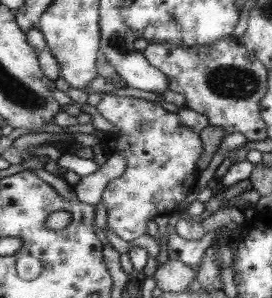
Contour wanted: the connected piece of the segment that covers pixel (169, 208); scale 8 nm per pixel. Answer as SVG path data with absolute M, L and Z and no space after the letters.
M103 95L101 101L96 105L99 114L112 122L117 129L107 132L118 142L116 148L109 148L109 156L119 154L127 161L125 173L107 184L102 194L102 200L107 207L107 224L117 236L131 242L148 232L147 222L154 220L156 216L174 216L177 214L179 202L187 198L187 194L193 192L197 176L201 169L197 168L197 160L203 154L203 146L199 140L199 134L195 134L190 127L183 125L177 113L173 113L161 107L157 102L131 97Z

